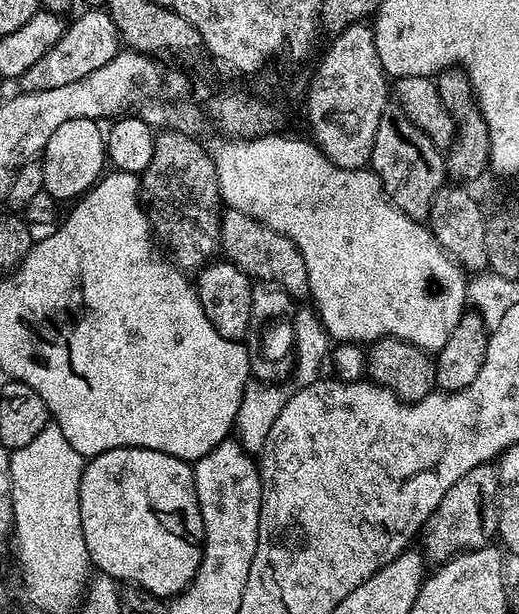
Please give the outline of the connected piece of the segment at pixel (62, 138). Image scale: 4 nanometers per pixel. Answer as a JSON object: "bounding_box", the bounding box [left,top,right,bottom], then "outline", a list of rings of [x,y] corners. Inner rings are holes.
{"bounding_box":[40,119,108,202],"outline":[[[68,119],[68,123],[63,123],[53,133],[52,139],[48,139],[40,160],[44,171],[44,192],[52,195],[55,201],[73,202],[89,189],[93,189],[99,177],[103,176],[108,162],[104,129],[100,126],[98,121],[92,119]]]}

